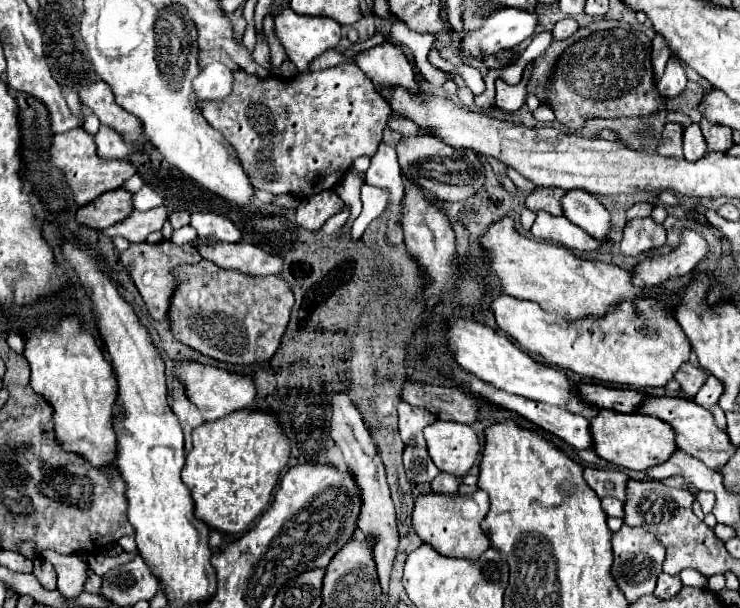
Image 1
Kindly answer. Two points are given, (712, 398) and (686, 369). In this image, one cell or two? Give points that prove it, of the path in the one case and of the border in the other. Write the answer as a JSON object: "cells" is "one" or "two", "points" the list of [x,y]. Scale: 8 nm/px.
{"cells":"two","points":[[693,399],[697,395],[697,392],[699,392],[699,390],[705,385],[705,382],[707,381],[709,374]]}

